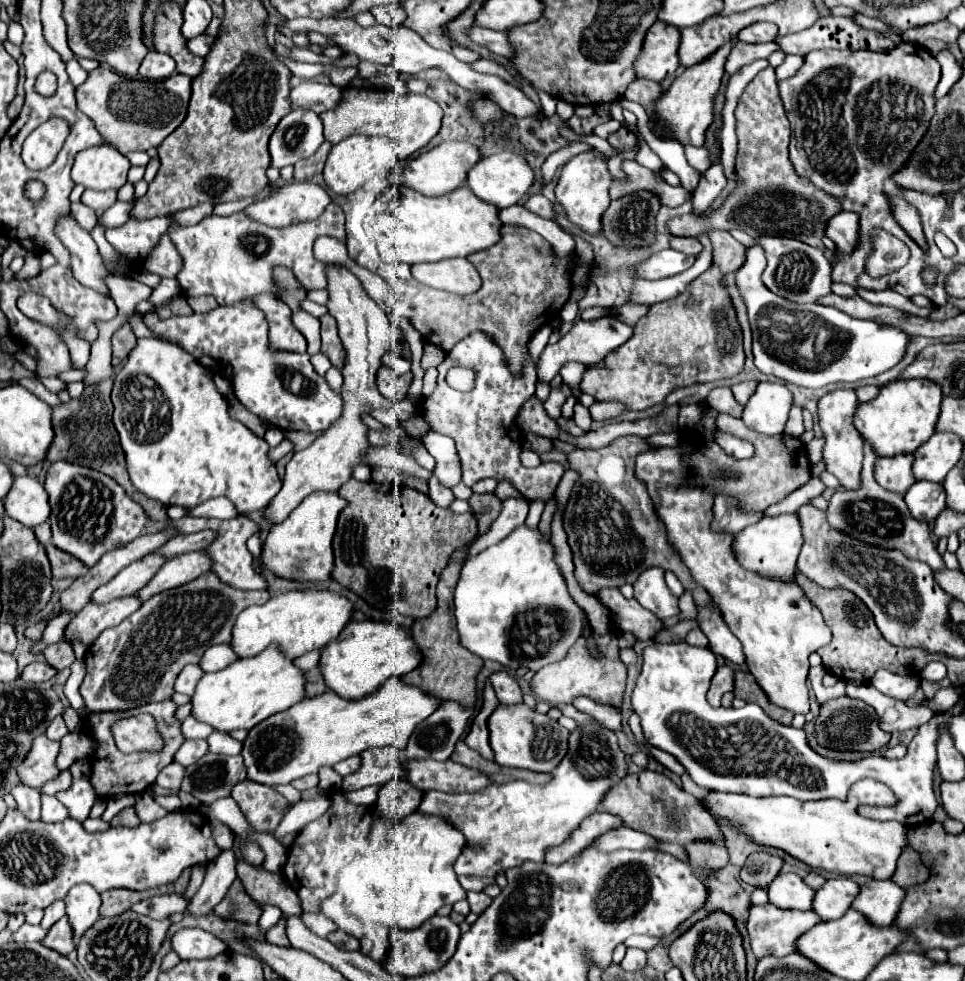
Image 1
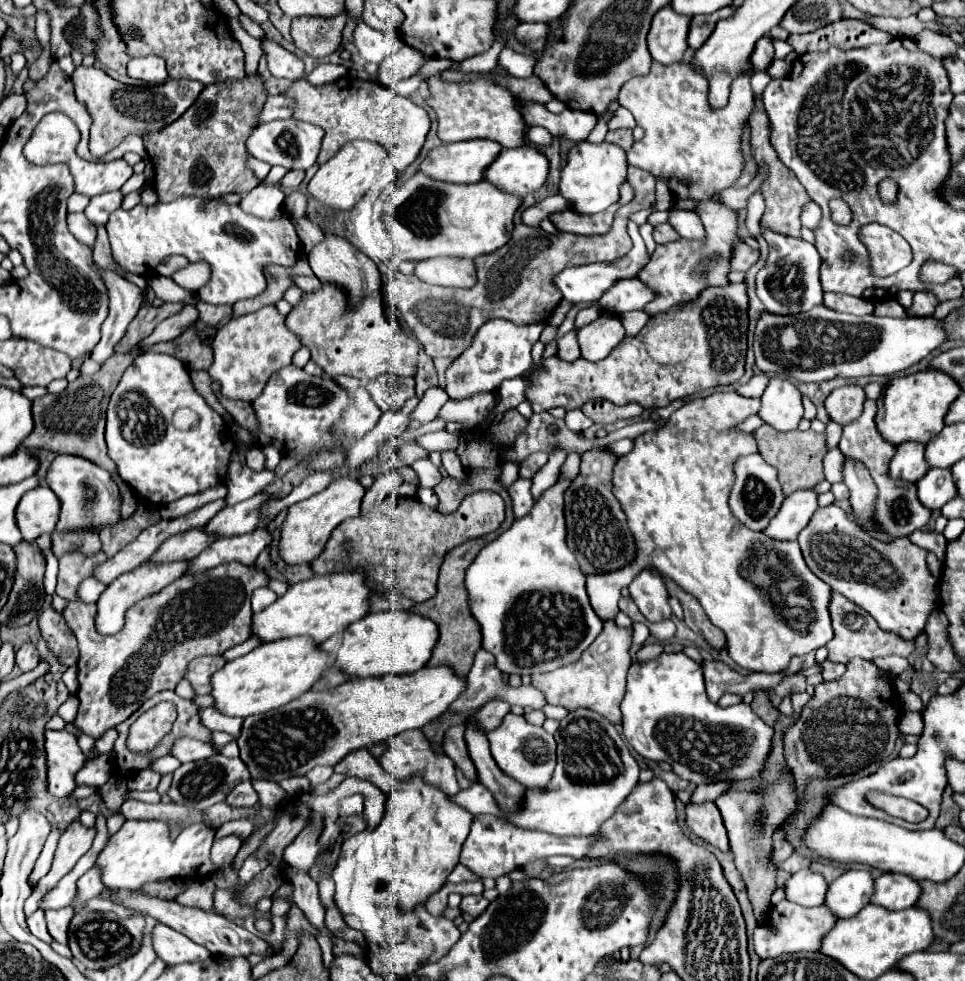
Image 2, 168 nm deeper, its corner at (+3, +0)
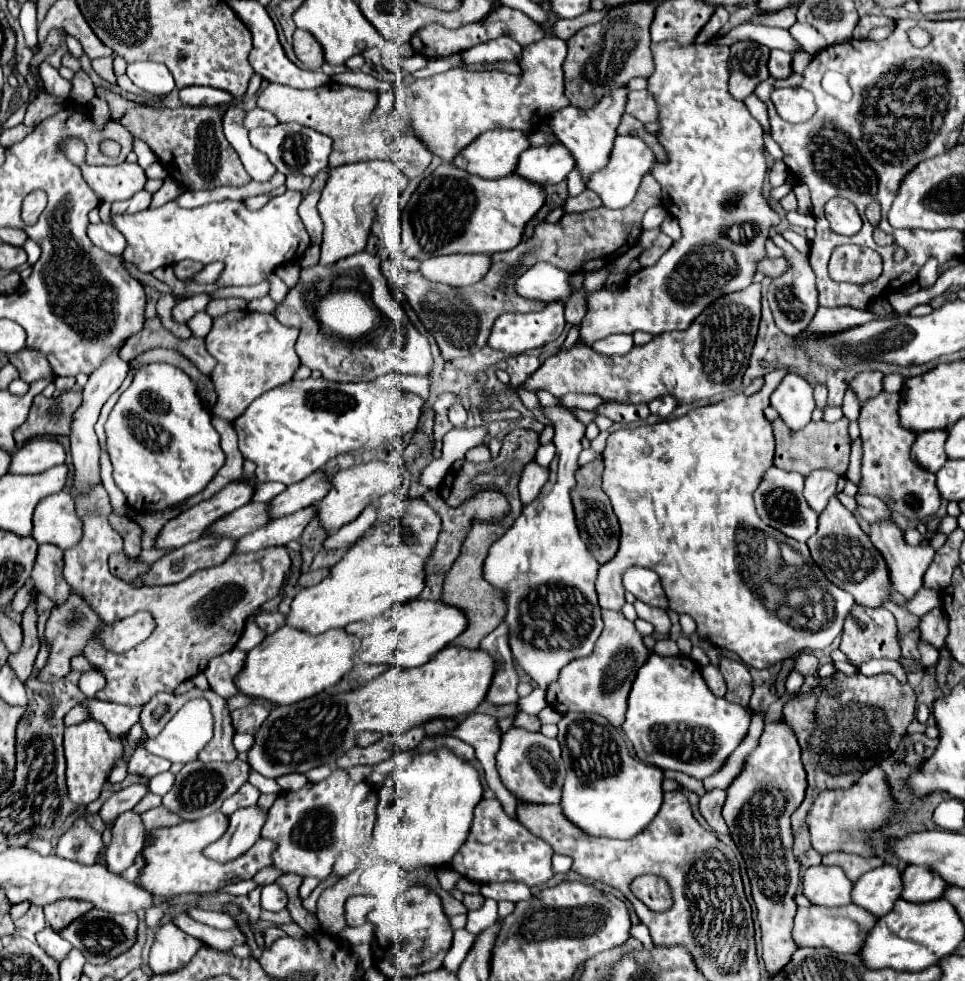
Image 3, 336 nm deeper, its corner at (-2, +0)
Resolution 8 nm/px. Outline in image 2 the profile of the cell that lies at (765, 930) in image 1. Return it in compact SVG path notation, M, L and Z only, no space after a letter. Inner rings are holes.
M781 900L779 904L771 906L771 924L775 924L775 928L767 928L767 924L755 926L755 930L753 930L755 952L759 954L759 958L773 958L773 956L793 954L793 952L803 952L803 950L815 952L821 944L823 934L827 934L831 930L835 920L837 920L837 916L833 916L831 910L825 906L805 908L805 906L793 904L789 900Z

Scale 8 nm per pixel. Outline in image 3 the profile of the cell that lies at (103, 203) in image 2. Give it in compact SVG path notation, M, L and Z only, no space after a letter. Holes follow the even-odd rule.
M140 190L138 194L134 194L130 200L124 202L114 202L112 204L112 214L120 214L120 212L140 212L146 210L150 206L152 194L146 190Z

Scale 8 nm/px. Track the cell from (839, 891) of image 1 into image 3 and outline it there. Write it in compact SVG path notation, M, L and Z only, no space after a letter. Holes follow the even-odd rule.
M880 866L860 876L852 888L852 900L874 916L884 916L900 900L902 888L902 872L896 866Z

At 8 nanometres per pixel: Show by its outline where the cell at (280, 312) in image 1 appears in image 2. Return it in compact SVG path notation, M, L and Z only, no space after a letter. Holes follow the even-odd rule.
M269 304L257 312L231 318L217 330L211 348L215 358L209 374L215 382L221 384L221 394L231 400L253 402L261 394L269 376L291 364L293 354L301 348L301 340L285 326L285 316L279 314L275 304Z

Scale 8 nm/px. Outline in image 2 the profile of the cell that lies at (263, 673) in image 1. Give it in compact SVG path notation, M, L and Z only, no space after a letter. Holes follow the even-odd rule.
M309 636L267 642L217 670L211 676L211 696L215 700L215 708L225 716L247 718L253 714L263 714L281 708L311 690L329 664L331 658L317 650L317 644Z

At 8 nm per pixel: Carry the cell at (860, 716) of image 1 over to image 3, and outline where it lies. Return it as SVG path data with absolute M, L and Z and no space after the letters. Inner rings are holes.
M842 674L820 680L820 684L806 692L796 694L784 704L784 718L794 728L802 748L802 764L808 774L806 798L792 814L792 828L798 834L806 820L810 806L824 788L850 788L868 768L880 764L898 750L898 742L906 734L908 724L914 720L916 694L910 684L900 684L892 674L862 676Z

